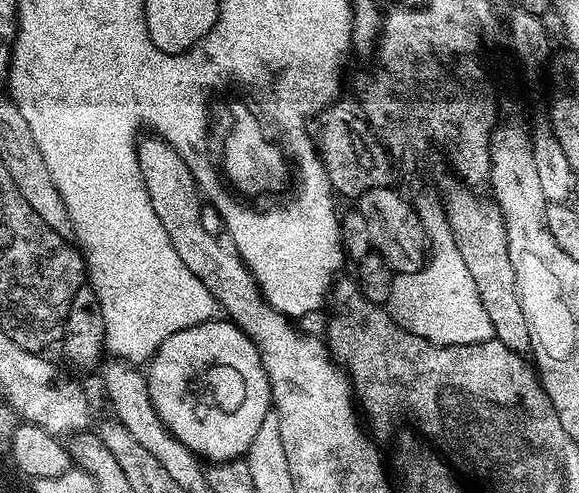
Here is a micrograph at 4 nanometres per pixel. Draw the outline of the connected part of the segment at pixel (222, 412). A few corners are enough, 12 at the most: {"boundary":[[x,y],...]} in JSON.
{"boundary":[[228,319],[163,339],[145,391],[206,462],[270,416],[253,342]]}

